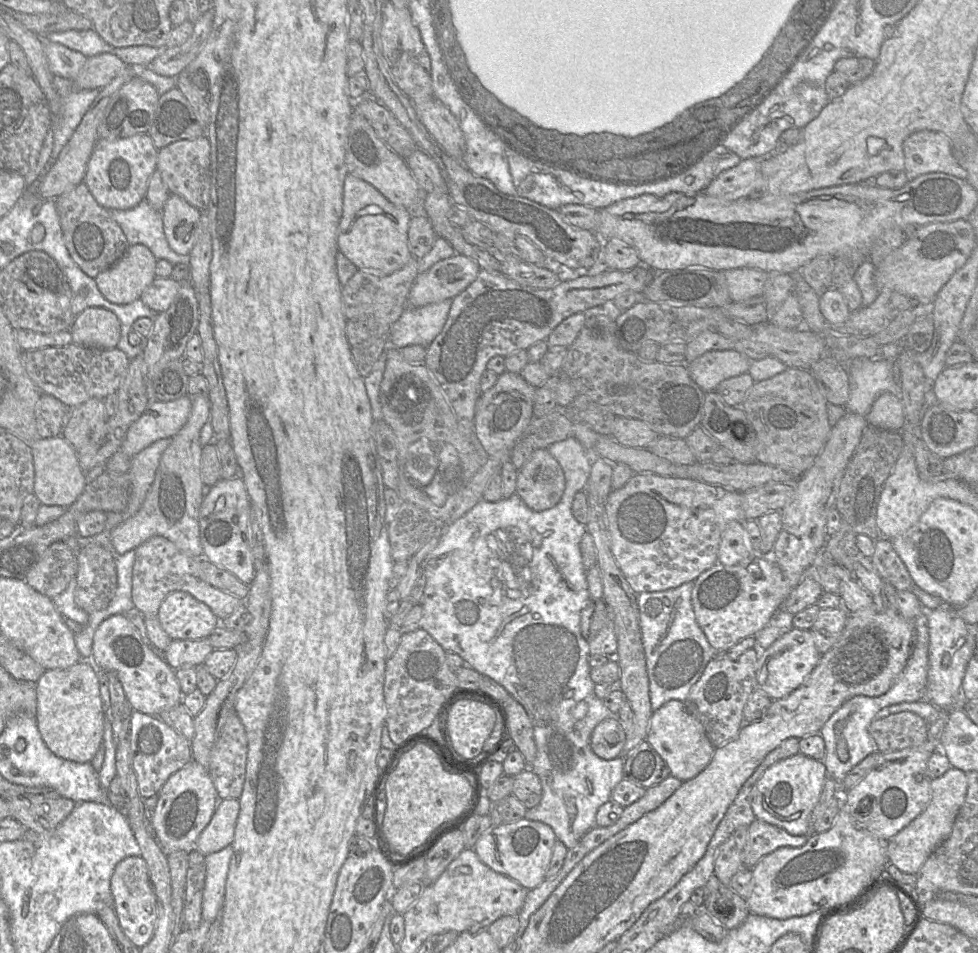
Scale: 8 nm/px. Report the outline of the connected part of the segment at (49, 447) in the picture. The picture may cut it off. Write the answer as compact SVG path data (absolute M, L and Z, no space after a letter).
M62 436L38 438L28 444L32 451L35 473L33 493L43 505L68 508L86 485L86 473L80 467L76 450Z

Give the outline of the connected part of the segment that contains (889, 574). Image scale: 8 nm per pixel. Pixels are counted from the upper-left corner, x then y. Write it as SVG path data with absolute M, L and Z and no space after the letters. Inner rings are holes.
M880 537L875 541L875 550L870 559L881 578L896 590L911 590L914 587L910 573L889 539Z

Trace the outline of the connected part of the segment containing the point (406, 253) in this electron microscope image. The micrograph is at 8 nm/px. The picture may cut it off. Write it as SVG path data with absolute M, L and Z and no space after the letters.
M348 173L343 185L343 209L337 237L338 250L359 270L378 276L402 268L412 257L408 244L410 209L387 200L368 182Z

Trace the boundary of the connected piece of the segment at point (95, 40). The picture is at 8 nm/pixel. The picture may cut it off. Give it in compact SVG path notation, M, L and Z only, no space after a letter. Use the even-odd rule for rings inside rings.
M93 28L87 30L52 32L41 38L62 44L82 53L86 57L101 53L112 53L114 49L114 47L105 42Z

